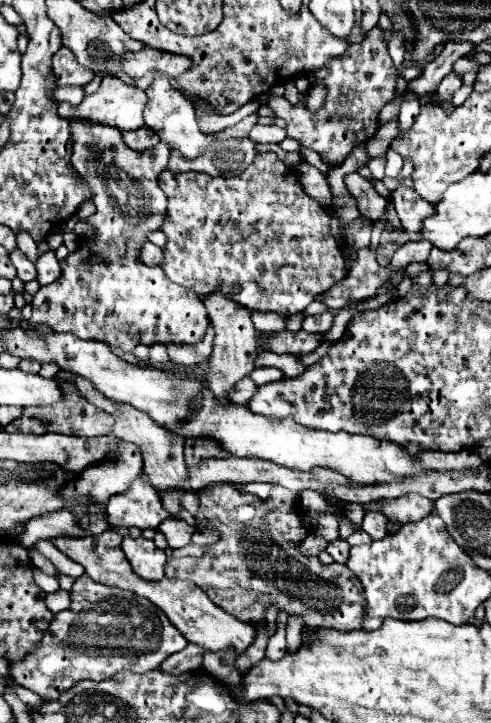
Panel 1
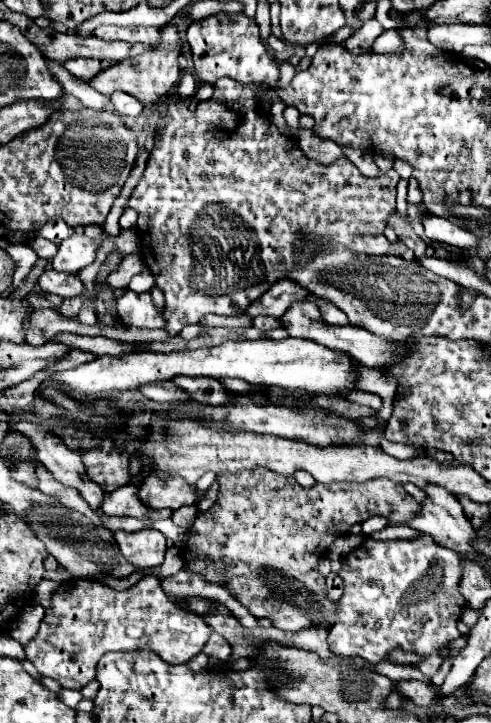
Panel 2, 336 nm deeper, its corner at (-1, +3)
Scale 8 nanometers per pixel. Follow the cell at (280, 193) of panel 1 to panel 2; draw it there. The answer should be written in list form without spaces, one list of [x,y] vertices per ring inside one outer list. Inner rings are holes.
[[[220,79],[214,85],[210,101],[198,103],[196,111],[190,111],[182,101],[170,103],[164,121],[156,127],[160,139],[150,153],[146,171],[128,205],[138,211],[136,227],[142,243],[140,255],[166,297],[166,313],[170,315],[164,315],[164,329],[170,337],[176,337],[184,325],[198,323],[200,317],[208,313],[242,315],[250,301],[256,301],[256,297],[268,291],[268,285],[284,279],[284,273],[296,259],[292,257],[292,243],[300,229],[312,231],[312,237],[308,237],[310,245],[334,241],[366,255],[388,253],[384,227],[396,209],[396,185],[400,175],[390,169],[376,177],[364,177],[344,156],[330,165],[308,159],[294,139],[288,133],[282,133],[270,117],[248,117],[258,113],[258,99],[266,91],[268,87]],[[238,291],[244,291],[246,299],[218,299],[218,295]]]

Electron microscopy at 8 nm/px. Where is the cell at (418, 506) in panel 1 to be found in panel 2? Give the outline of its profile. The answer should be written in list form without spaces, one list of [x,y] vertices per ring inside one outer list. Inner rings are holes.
[[[252,469],[252,471],[238,471],[238,473],[218,473],[218,497],[214,501],[214,505],[206,511],[206,513],[200,513],[188,533],[188,541],[186,541],[186,569],[190,571],[196,571],[196,573],[202,573],[208,581],[214,581],[214,583],[220,583],[224,589],[228,589],[254,617],[266,617],[272,621],[274,627],[282,629],[282,631],[298,631],[298,629],[304,629],[304,627],[312,627],[312,625],[320,625],[320,627],[330,627],[332,625],[332,617],[334,617],[334,611],[336,611],[336,605],[330,603],[326,597],[324,597],[324,577],[318,573],[318,562],[321,554],[316,548],[323,548],[325,545],[325,550],[330,545],[330,540],[332,543],[339,536],[347,534],[350,531],[352,525],[356,523],[362,523],[366,521],[368,517],[372,515],[382,515],[382,517],[390,517],[392,525],[404,525],[406,521],[410,521],[412,517],[416,517],[418,509],[420,509],[420,503],[408,495],[402,485],[396,485],[392,483],[390,479],[372,479],[372,481],[366,481],[366,483],[316,483],[314,487],[306,489],[300,487],[296,483],[294,477],[282,477],[282,475],[276,475],[276,473],[270,473],[270,469]]]

